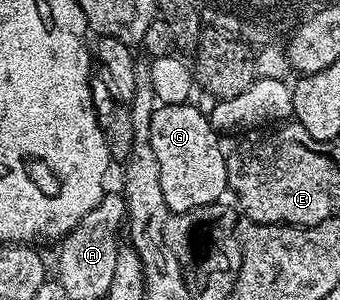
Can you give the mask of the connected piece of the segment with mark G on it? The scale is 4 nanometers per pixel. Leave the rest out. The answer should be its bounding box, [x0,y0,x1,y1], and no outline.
[150,103,227,213]

